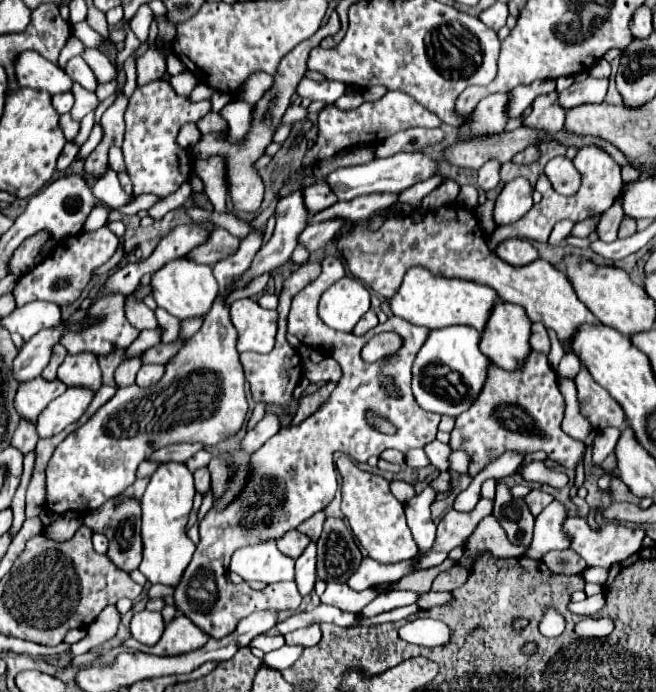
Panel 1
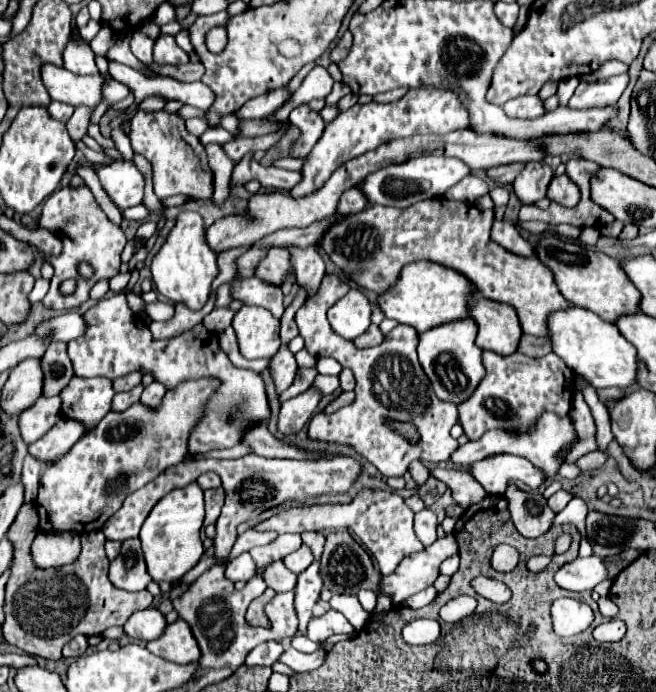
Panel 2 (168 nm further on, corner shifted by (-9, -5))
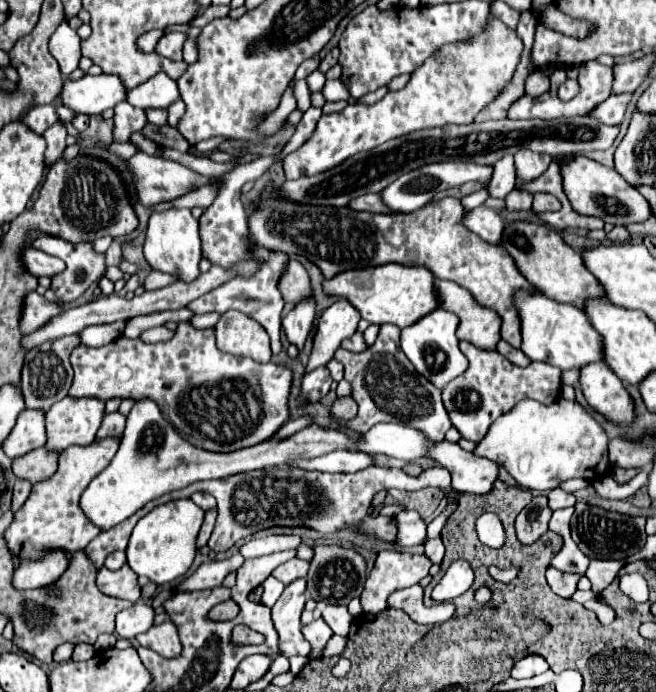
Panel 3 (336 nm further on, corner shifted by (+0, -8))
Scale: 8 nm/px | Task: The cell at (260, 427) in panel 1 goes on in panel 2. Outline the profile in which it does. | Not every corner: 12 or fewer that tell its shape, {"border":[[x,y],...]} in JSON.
{"border":[[308,388],[284,402],[278,430],[292,436],[312,418],[320,392]]}

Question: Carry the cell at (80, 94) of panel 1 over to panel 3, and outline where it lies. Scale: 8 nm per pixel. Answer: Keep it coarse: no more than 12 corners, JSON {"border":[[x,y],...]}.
{"border":[[55,123],[43,133],[47,167],[65,151],[67,131]]}

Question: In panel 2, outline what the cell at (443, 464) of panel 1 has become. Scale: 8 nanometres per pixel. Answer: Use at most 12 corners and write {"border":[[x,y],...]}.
{"border":[[542,414],[530,434],[488,430],[452,452],[468,464],[488,454],[516,454],[554,478],[556,452],[576,436],[570,416]]}

